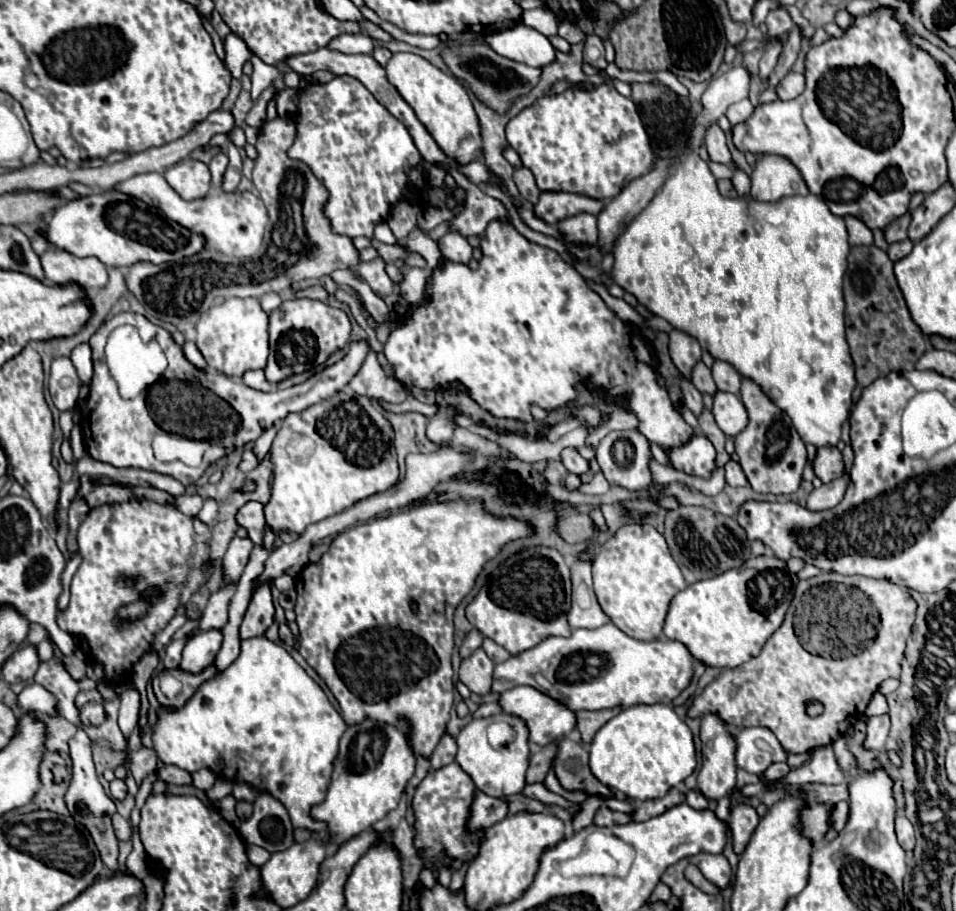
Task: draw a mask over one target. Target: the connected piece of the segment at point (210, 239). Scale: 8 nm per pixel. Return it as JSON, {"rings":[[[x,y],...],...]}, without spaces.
{"rings":[[[161,173],[135,175],[133,179],[117,183],[117,187],[113,189],[145,201],[147,205],[161,209],[167,215],[167,219],[177,221],[179,225],[191,229],[193,233],[205,235],[207,249],[211,251],[221,251],[231,257],[249,257],[249,255],[255,255],[261,247],[265,225],[267,225],[267,209],[263,201],[249,191],[207,195],[205,199],[185,201],[175,193],[175,189],[165,181]]]}

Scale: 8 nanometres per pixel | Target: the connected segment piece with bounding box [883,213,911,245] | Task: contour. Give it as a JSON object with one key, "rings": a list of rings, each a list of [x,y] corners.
{"rings":[[[903,215],[901,219],[889,223],[883,233],[885,233],[885,241],[891,245],[891,243],[897,243],[897,241],[903,241],[907,237],[907,227],[909,227],[909,221],[911,221],[911,215]]]}

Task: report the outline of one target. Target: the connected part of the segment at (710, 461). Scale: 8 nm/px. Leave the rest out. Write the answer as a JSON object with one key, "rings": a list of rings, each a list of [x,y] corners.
{"rings":[[[693,435],[693,443],[677,447],[677,451],[665,451],[669,465],[687,475],[709,479],[715,469],[715,447],[705,435]]]}

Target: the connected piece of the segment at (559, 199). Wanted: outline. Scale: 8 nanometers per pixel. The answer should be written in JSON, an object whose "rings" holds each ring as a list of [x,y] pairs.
{"rings":[[[543,191],[539,203],[533,207],[535,215],[547,221],[549,225],[557,225],[561,219],[573,217],[577,213],[599,215],[601,209],[603,209],[603,201],[587,195],[565,193],[565,191]]]}

